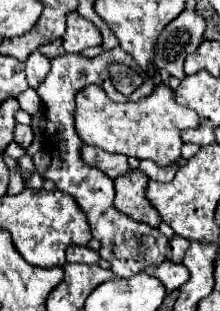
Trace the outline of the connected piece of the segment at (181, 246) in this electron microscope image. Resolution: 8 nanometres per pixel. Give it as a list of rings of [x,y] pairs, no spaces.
[[[174,235],[174,237],[170,239],[170,245],[168,245],[168,255],[166,255],[168,261],[172,261],[172,263],[182,263],[184,253],[186,253],[188,247],[190,247],[190,241],[188,241],[188,239]]]

